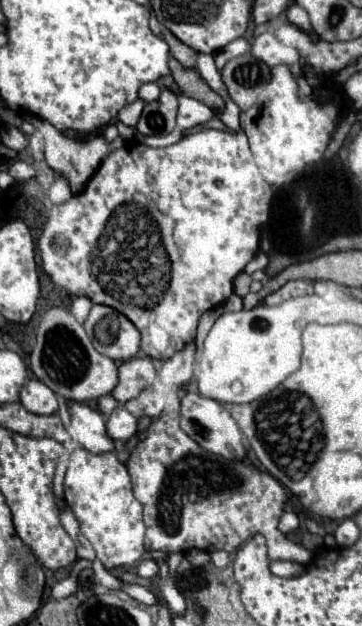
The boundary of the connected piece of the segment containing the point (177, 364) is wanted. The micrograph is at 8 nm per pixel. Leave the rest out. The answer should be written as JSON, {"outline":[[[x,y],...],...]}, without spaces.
{"outline":[[[190,341],[184,345],[184,349],[176,351],[176,355],[164,361],[158,373],[160,381],[164,385],[186,385],[192,379],[194,361],[196,361],[196,345],[194,341]]]}

